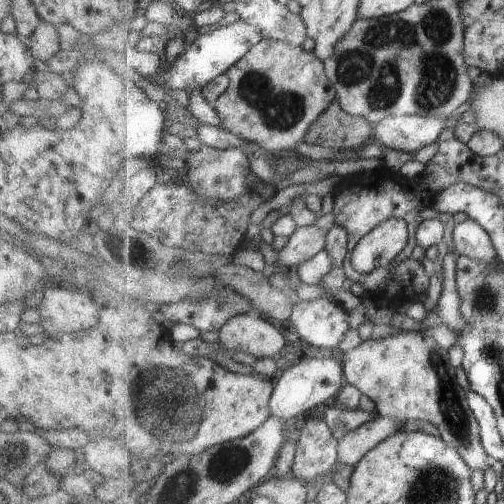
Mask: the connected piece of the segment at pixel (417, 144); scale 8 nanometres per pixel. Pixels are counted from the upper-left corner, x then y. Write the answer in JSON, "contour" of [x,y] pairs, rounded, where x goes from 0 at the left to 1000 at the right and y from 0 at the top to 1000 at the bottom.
{"contour":[[[800,228],[762,234],[740,254],[756,288],[819,306],[839,290],[867,284],[883,250],[887,232]]]}

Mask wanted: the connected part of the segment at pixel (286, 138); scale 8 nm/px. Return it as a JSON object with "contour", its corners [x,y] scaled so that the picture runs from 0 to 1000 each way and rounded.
{"contour":[[[524,75],[448,145],[456,155],[450,183],[419,202],[438,238],[438,250],[496,284],[514,286],[526,300],[552,308],[585,300],[593,282],[605,282],[617,250],[669,194],[669,179],[649,151],[645,123],[621,101],[605,101],[595,91],[562,81]]]}

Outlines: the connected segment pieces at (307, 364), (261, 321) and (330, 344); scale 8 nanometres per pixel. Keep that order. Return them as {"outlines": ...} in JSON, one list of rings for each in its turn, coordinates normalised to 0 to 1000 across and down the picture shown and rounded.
{"outlines":[[[[629,704],[619,712],[605,706],[605,718],[573,728],[573,734],[548,756],[546,778],[538,788],[534,806],[542,815],[542,823],[556,831],[569,833],[573,841],[583,835],[589,825],[599,825],[605,817],[637,806],[637,802],[653,802],[667,796],[677,768],[677,742],[685,754],[683,726],[677,716],[663,710],[639,710]]],[[[518,623],[470,625],[433,659],[433,681],[446,692],[478,694],[510,710],[552,710],[573,683],[558,645]]],[[[583,589],[577,641],[595,671],[629,692],[663,692],[692,653],[688,633],[687,611],[653,591],[609,599]]]]}

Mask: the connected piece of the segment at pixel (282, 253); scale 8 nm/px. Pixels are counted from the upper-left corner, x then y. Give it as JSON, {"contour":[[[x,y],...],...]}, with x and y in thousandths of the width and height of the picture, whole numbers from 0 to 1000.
{"contour":[[[621,448],[591,450],[571,474],[571,482],[548,498],[548,516],[569,536],[589,532],[619,508],[647,492],[651,460]]]}

